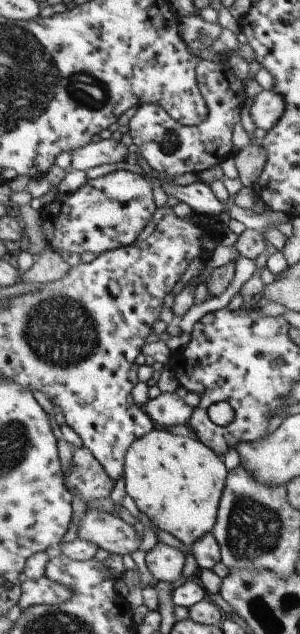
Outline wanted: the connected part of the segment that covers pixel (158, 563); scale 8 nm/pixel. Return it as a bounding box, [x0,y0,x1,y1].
[146,541,187,583]

